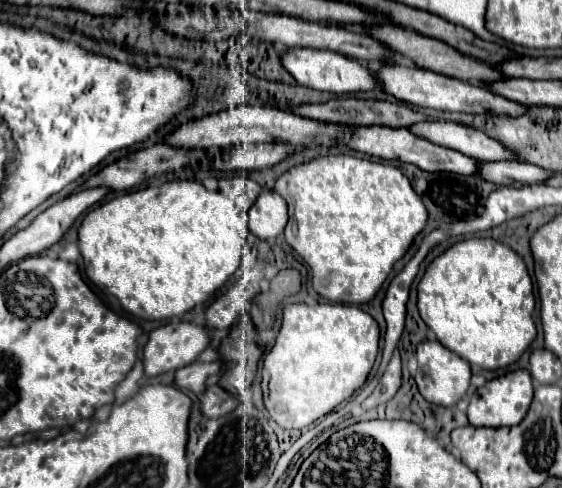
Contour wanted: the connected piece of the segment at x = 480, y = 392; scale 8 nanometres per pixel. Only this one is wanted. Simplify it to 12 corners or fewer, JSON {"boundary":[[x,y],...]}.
{"boundary":[[528,370],[470,392],[472,426],[518,426],[534,396]]}

